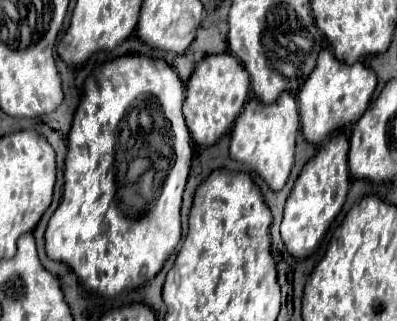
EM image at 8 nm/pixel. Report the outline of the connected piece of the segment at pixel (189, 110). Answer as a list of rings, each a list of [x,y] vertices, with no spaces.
[[[231,53],[221,55],[209,55],[203,61],[197,63],[191,79],[187,81],[185,91],[185,103],[183,103],[183,115],[191,133],[191,139],[199,147],[215,145],[221,135],[225,135],[233,121],[237,119],[237,113],[241,113],[245,101],[249,95],[249,73],[245,73],[245,67],[237,57]]]

